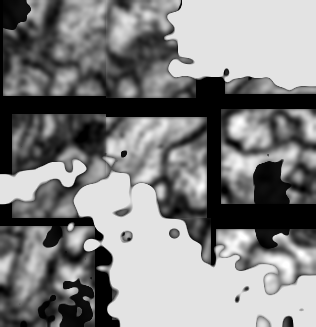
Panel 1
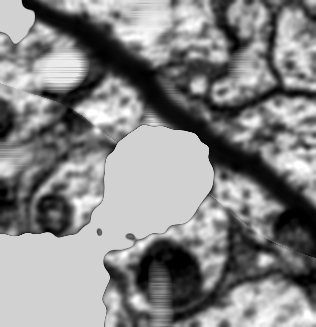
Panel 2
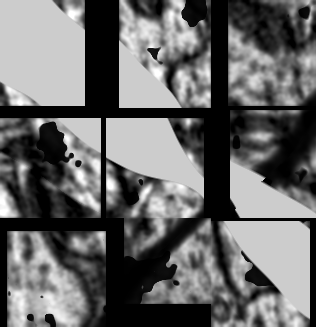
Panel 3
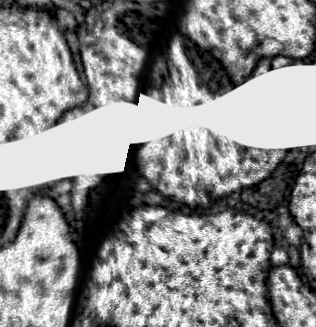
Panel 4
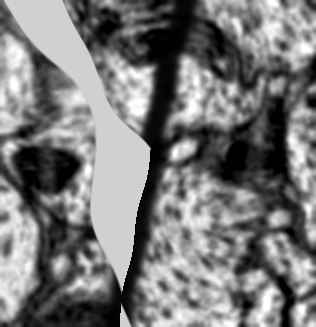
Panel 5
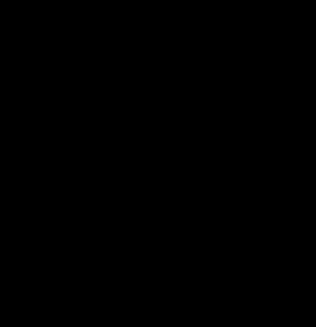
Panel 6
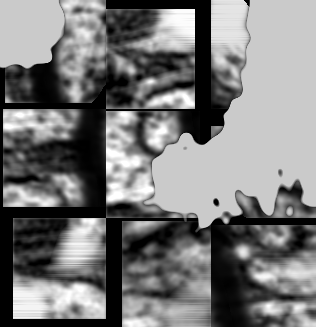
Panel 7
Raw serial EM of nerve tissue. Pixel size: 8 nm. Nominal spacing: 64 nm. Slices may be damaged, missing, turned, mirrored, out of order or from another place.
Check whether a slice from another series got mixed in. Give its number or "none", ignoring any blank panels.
1

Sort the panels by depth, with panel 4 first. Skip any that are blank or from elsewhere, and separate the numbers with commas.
4, 3, 7, 2, 5

